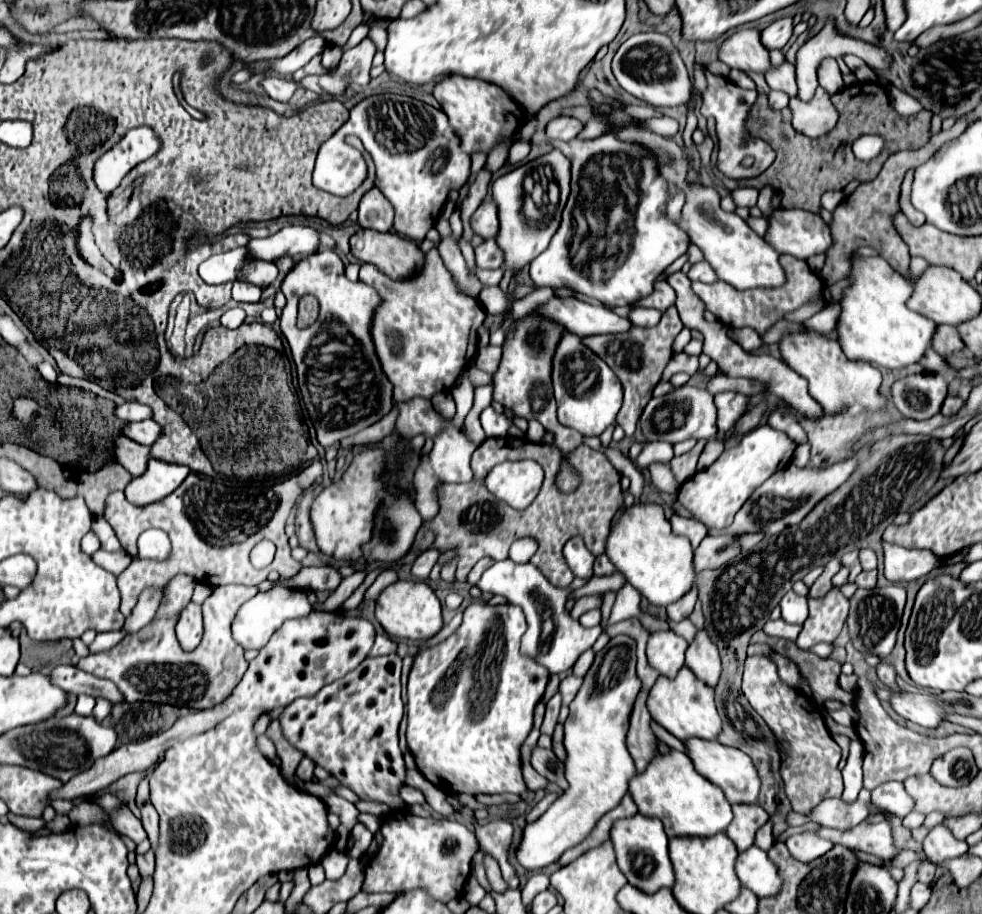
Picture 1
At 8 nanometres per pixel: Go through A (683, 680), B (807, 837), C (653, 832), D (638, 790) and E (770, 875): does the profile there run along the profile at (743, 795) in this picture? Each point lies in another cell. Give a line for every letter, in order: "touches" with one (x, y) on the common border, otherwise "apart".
A: touches (701, 738)
B: apart
C: apart
D: touches (708, 780)
E: apart

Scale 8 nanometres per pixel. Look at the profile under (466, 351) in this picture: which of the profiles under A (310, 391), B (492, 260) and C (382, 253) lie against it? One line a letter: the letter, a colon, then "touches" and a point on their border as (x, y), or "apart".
A: touches (375, 345)
B: apart
C: touches (399, 279)

